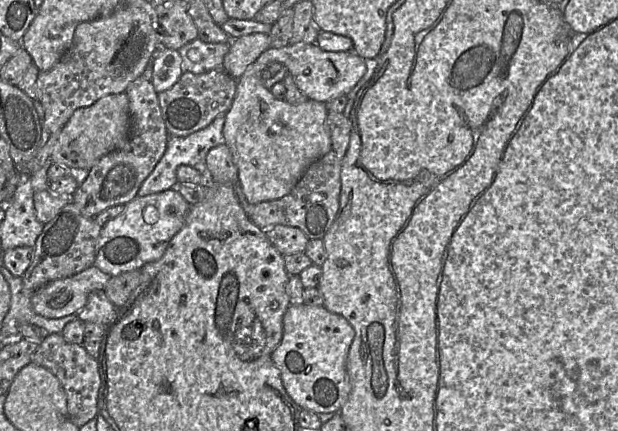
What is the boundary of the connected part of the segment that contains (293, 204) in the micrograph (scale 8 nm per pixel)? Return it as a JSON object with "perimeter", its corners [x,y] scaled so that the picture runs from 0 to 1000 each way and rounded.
{"perimeter":[[[531,260],[537,341],[521,367],[505,378],[471,445],[451,462],[401,473],[398,497],[419,529],[463,522],[487,531],[500,555],[523,555],[536,529],[550,478],[552,390],[563,348],[568,281],[555,262]]]}

